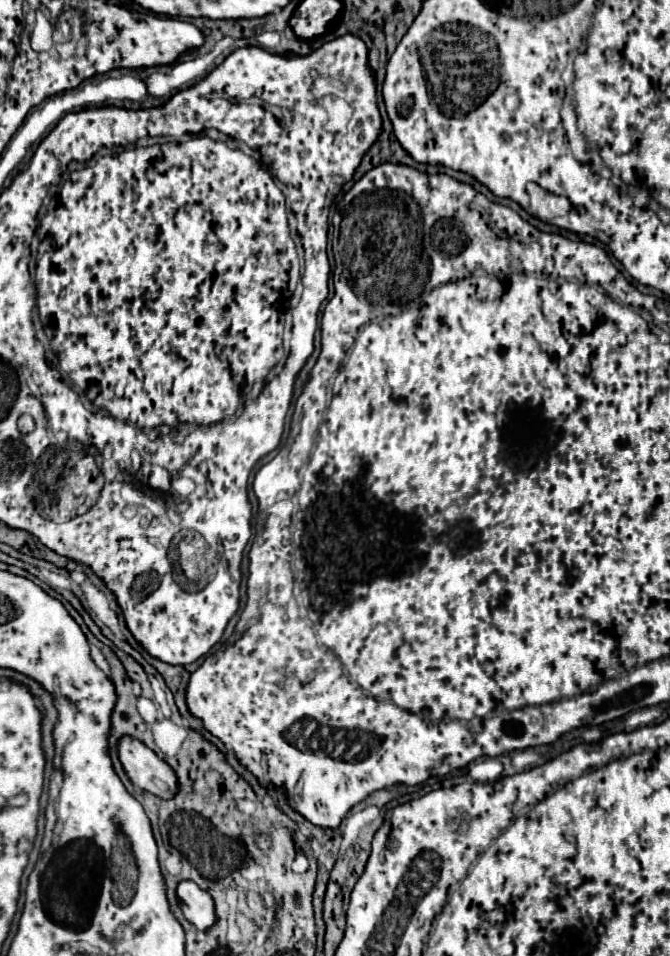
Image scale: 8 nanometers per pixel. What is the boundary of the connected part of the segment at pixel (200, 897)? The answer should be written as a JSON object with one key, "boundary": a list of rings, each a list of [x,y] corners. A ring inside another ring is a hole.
{"boundary":[[[182,881],[178,885],[178,897],[186,919],[196,929],[206,931],[216,923],[218,917],[214,915],[214,899],[210,899],[210,893],[202,891],[194,881]]]}

